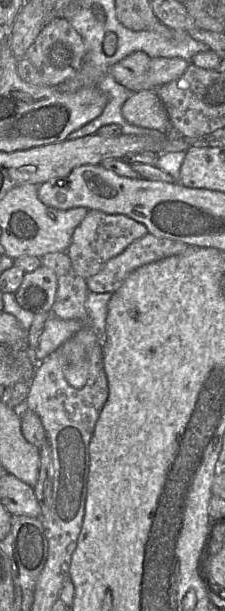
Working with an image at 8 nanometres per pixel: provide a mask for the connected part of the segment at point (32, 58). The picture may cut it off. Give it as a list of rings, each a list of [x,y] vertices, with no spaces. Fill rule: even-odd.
[[[58,16],[50,17],[33,44],[17,60],[17,72],[29,84],[54,87],[75,78],[81,72],[85,54],[83,38],[69,21]]]

